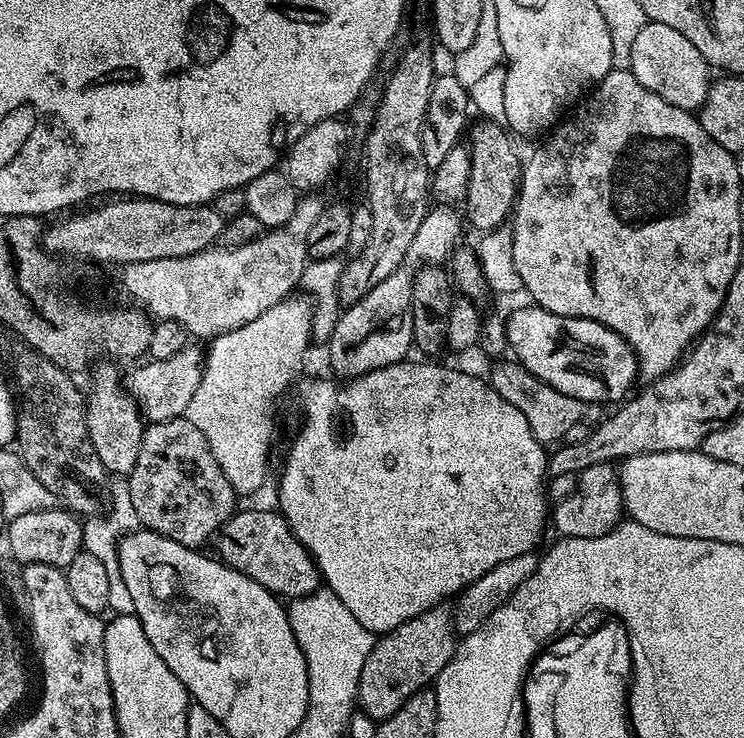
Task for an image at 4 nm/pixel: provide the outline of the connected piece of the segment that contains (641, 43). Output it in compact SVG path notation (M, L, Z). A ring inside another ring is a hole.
M645 22L638 30L638 38L630 50L630 70L646 90L666 98L674 106L695 113L706 102L710 83L710 69L706 58L698 54L694 42L678 30L662 22Z

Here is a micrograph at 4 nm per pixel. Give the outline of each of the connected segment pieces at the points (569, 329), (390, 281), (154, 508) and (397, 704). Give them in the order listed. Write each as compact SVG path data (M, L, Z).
M531 307L518 309L506 320L511 355L530 374L542 378L554 390L592 406L605 406L611 400L623 401L633 391L638 365L636 351L627 340L593 320Z
M436 206L428 211L426 218L422 218L422 226L418 226L418 234L414 234L414 242L410 242L410 250L406 250L406 258L403 264L398 266L398 270L394 270L394 274L390 274L390 278L385 278L384 281L378 282L378 286L374 286L374 290L370 290L370 294L363 296L357 304L351 304L345 307L343 311L339 313L337 318L337 325L334 326L334 332L328 342L326 343L326 349L328 349L328 360L332 363L332 368L337 372L337 377L344 376L343 378L355 378L358 376L365 376L370 374L374 370L379 368L385 368L391 364L399 364L409 359L408 351L413 351L414 345L412 342L412 283L416 277L416 269L421 266L440 266L445 263L451 257L452 253L456 251L460 240L460 220L462 224L462 216L456 213L457 209L452 206Z
M184 416L157 424L149 423L145 427L142 450L138 450L138 462L134 462L134 470L128 473L126 479L141 525L187 548L203 549L203 544L208 539L209 543L219 533L220 527L238 508L236 491L230 482L226 482L226 474L222 474L222 466L218 466L218 458L214 458L210 442L206 442L202 430L198 430L198 426L194 426L194 422Z
M447 603L435 604L430 610L402 622L402 626L383 633L373 643L366 666L362 666L356 695L359 711L377 722L390 718L415 692L427 689L435 681L456 653L457 643L454 612Z

